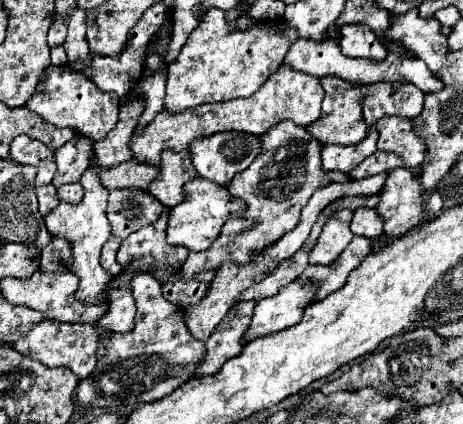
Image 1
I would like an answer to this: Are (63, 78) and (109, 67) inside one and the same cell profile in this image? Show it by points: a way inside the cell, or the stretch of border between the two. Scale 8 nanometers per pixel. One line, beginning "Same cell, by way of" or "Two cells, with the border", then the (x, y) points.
Two cells, with the border (67, 66), (73, 72), (82, 72), (87, 78), (89, 78), (89, 80), (91, 80), (91, 82), (94, 82), (102, 91), (114, 92), (118, 97)

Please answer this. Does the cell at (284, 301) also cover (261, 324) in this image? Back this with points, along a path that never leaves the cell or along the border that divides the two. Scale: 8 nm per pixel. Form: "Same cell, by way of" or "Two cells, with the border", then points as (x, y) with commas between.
Same cell, by way of (270, 309)

